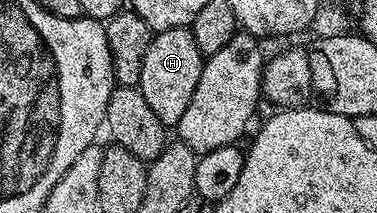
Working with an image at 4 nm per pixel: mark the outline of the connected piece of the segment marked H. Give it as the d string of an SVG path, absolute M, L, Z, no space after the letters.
M189 27L164 29L151 38L137 88L144 101L148 101L152 113L156 113L168 129L177 128L180 117L184 117L184 109L188 109L188 101L192 101L192 93L196 93L196 84L200 82L203 62L204 56Z

